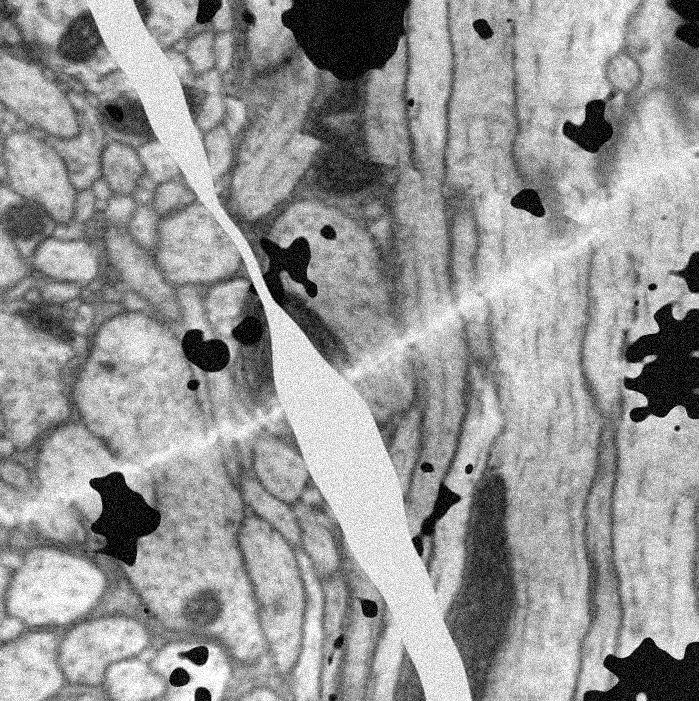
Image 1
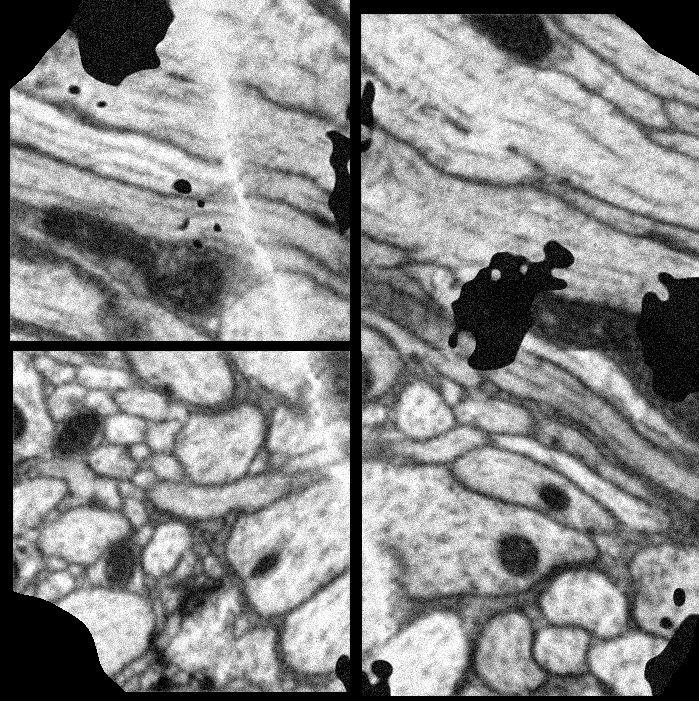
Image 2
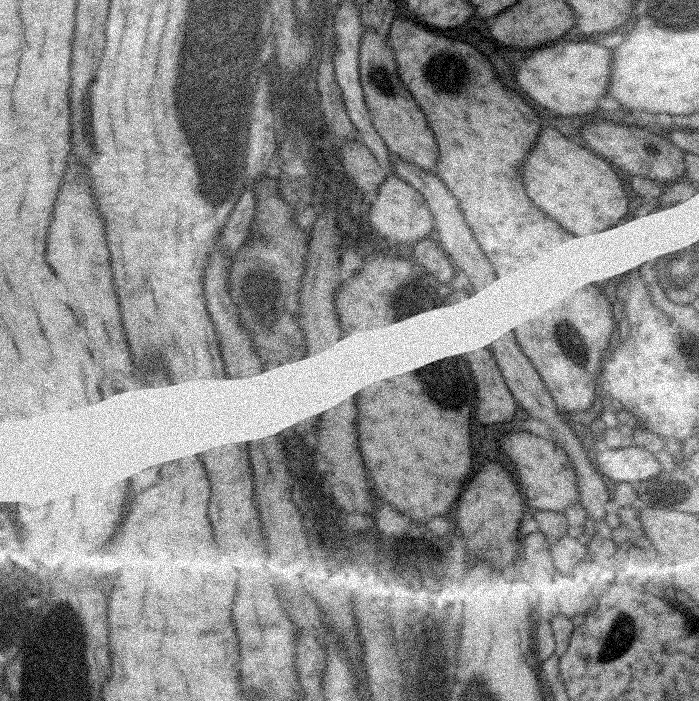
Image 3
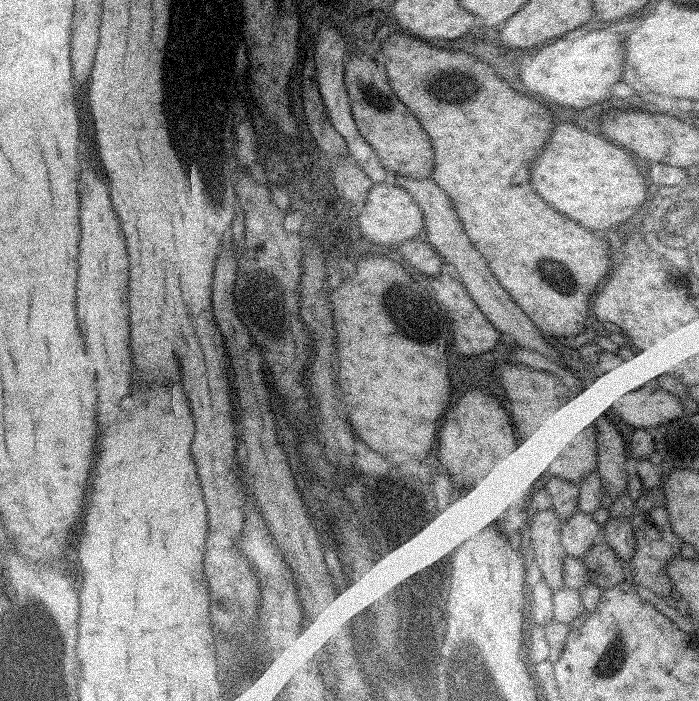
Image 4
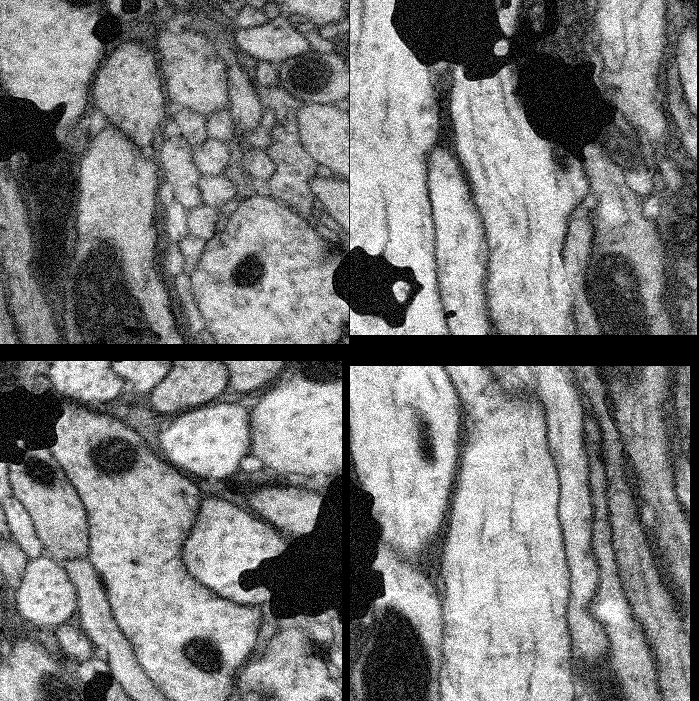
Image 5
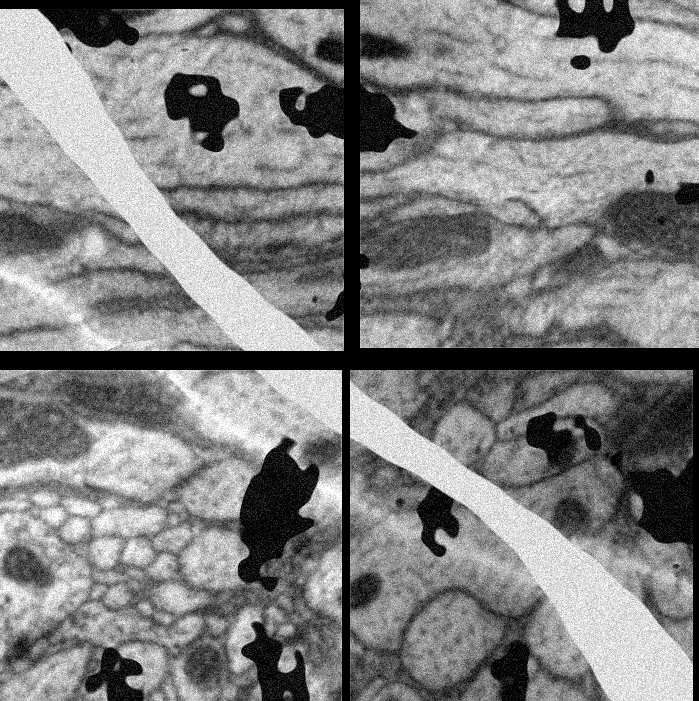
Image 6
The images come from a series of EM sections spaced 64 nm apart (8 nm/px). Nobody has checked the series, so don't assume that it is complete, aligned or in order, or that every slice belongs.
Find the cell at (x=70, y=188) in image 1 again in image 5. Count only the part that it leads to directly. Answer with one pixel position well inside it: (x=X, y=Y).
(x=327, y=134)

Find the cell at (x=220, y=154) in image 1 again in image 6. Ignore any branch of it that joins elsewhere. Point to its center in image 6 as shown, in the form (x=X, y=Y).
(x=125, y=522)

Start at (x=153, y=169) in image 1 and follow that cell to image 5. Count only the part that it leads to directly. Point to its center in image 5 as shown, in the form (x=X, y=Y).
(x=210, y=157)

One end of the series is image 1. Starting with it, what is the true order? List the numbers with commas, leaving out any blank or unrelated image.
1, 2, 3, 4, 5, 6

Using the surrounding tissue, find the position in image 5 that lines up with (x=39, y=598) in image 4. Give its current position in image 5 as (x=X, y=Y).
(x=404, y=618)

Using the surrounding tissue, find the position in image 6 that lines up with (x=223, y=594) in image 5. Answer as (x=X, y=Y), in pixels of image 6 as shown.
(x=416, y=613)

